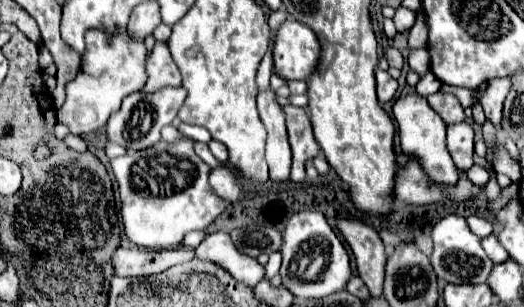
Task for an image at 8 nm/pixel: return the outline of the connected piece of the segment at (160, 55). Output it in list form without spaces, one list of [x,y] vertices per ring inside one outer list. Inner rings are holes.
[[[155,44],[151,58],[147,60],[147,84],[143,92],[155,92],[165,86],[181,84],[181,74],[173,62],[167,44]]]

